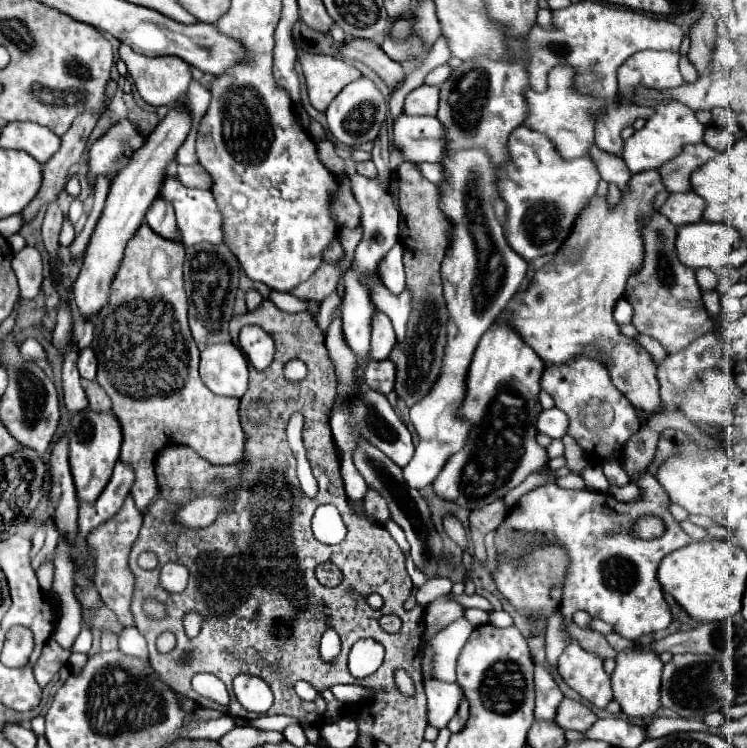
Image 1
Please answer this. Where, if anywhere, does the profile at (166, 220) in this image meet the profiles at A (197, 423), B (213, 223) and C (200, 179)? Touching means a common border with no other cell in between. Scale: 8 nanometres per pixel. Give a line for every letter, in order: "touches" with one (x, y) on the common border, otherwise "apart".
A: touches (158, 234)
B: touches (173, 209)
C: apart

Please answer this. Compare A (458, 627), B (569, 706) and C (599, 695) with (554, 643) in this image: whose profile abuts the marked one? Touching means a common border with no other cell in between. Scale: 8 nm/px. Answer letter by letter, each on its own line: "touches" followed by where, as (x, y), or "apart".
A: apart
B: apart
C: touches (562, 651)

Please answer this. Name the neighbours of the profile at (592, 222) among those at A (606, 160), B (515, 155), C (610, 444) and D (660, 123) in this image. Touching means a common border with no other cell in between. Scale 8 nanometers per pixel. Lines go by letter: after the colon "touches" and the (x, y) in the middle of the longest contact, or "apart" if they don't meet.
A: touches (627, 184)
B: touches (573, 223)
C: touches (607, 372)
D: touches (644, 171)

